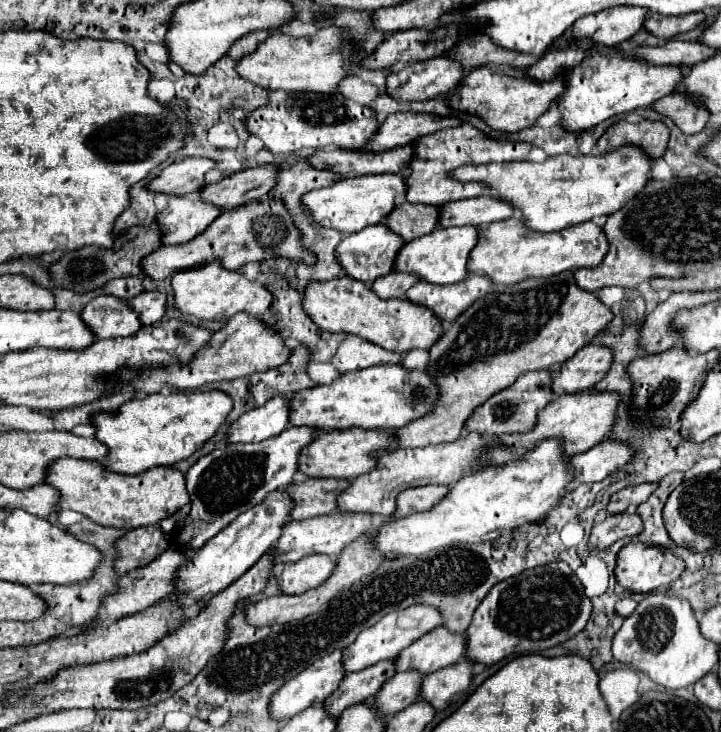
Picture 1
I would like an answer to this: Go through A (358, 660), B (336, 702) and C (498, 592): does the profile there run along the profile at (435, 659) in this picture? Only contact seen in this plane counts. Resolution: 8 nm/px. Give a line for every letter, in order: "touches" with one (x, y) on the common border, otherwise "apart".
A: touches (415, 640)
B: touches (393, 666)
C: touches (464, 647)

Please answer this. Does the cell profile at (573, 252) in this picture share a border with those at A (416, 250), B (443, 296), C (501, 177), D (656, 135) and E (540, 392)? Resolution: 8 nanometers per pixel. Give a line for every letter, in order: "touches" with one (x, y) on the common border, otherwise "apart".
A: touches (471, 252)
B: touches (485, 275)
C: touches (549, 231)
D: apart
E: apart

